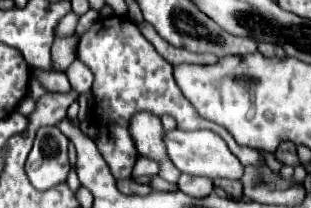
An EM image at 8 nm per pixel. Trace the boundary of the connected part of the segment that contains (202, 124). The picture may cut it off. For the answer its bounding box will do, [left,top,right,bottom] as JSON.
[78,17,266,179]

